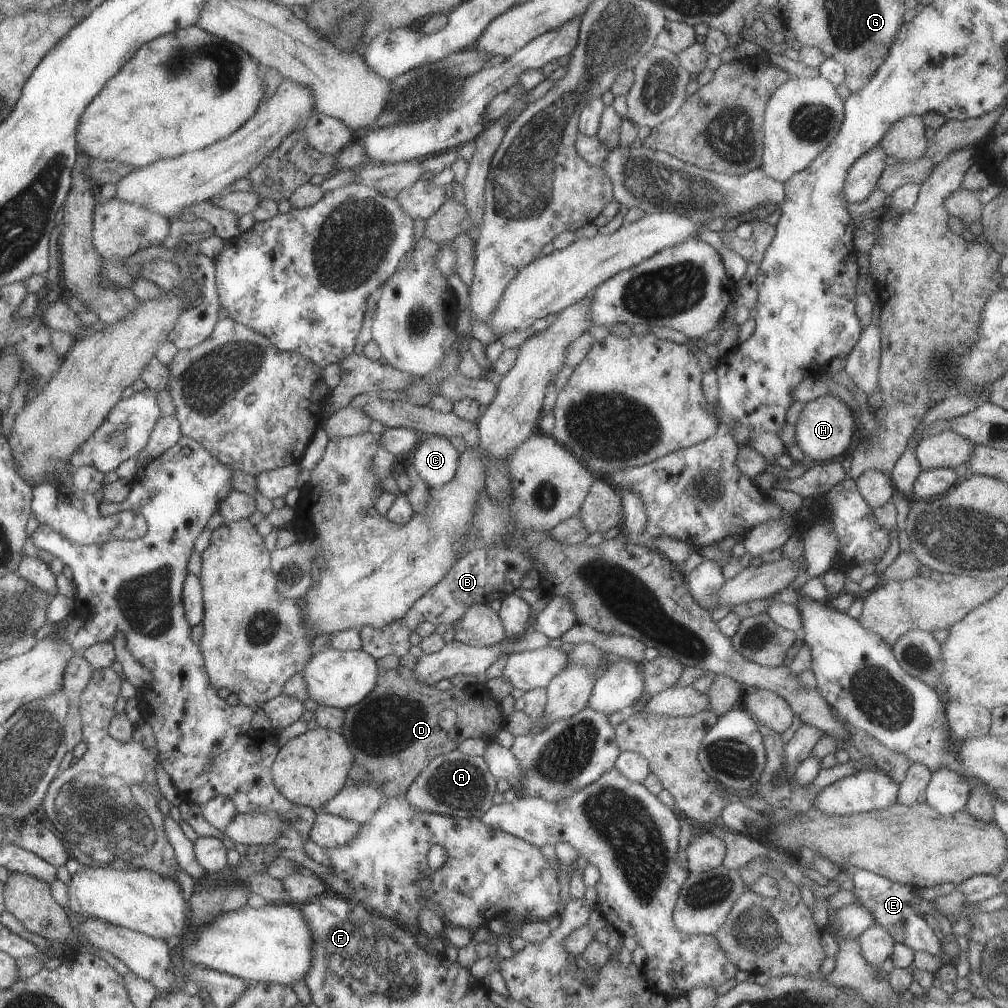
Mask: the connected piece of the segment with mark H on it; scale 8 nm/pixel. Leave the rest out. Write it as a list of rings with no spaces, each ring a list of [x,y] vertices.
[[[830,394],[806,402],[794,426],[795,442],[799,450],[814,464],[839,459],[843,452],[850,450],[858,437],[853,412],[839,397]]]

